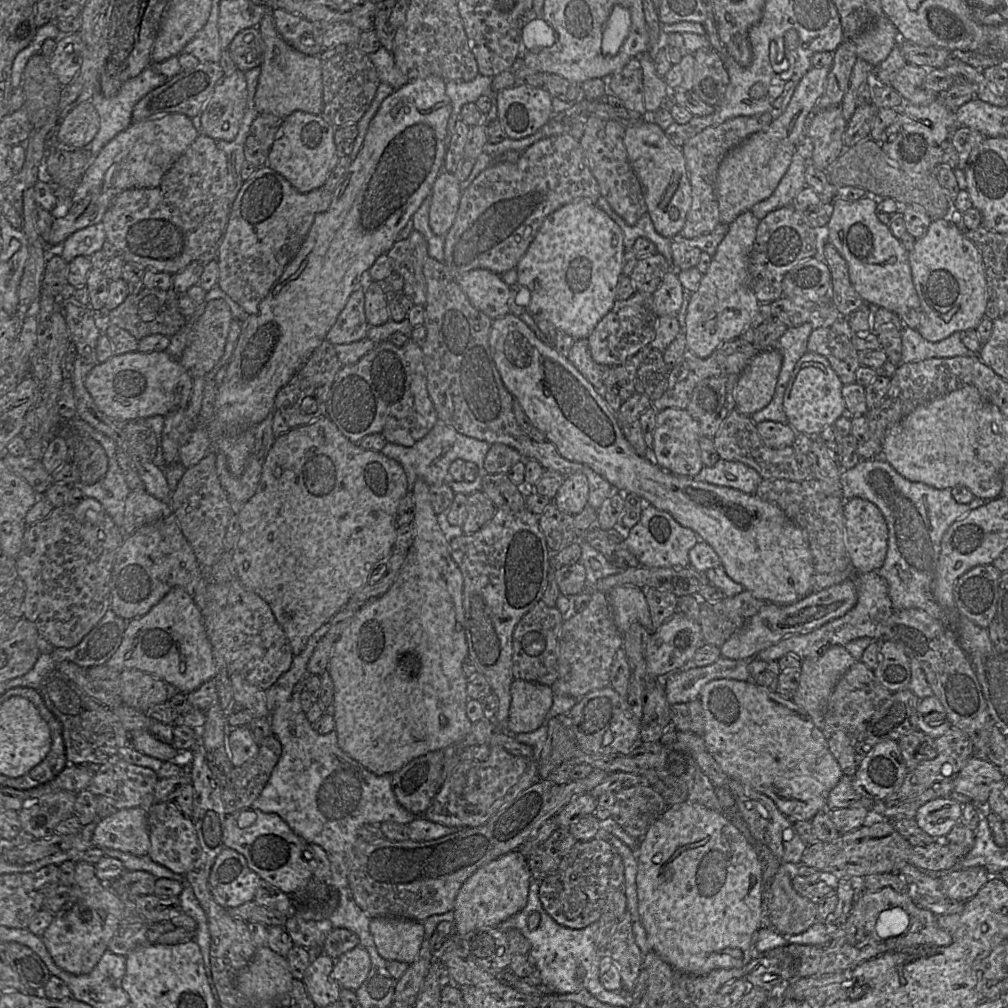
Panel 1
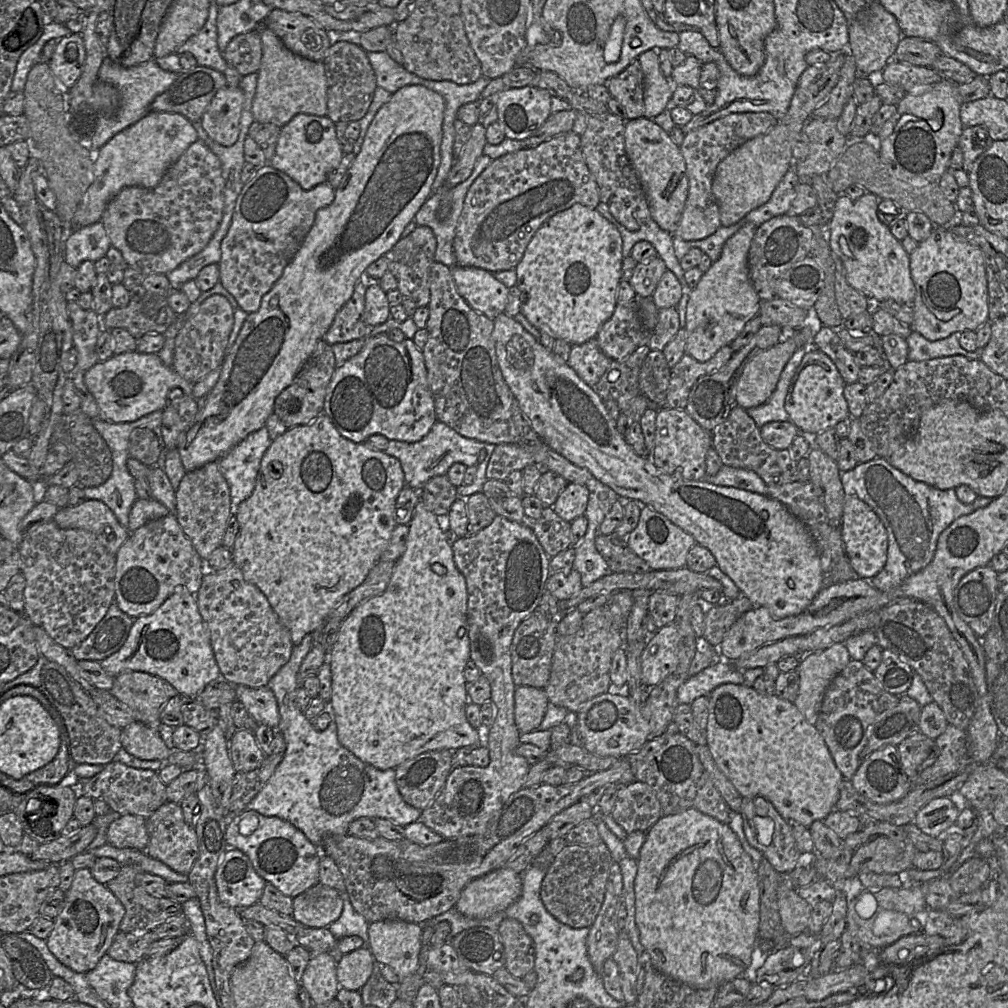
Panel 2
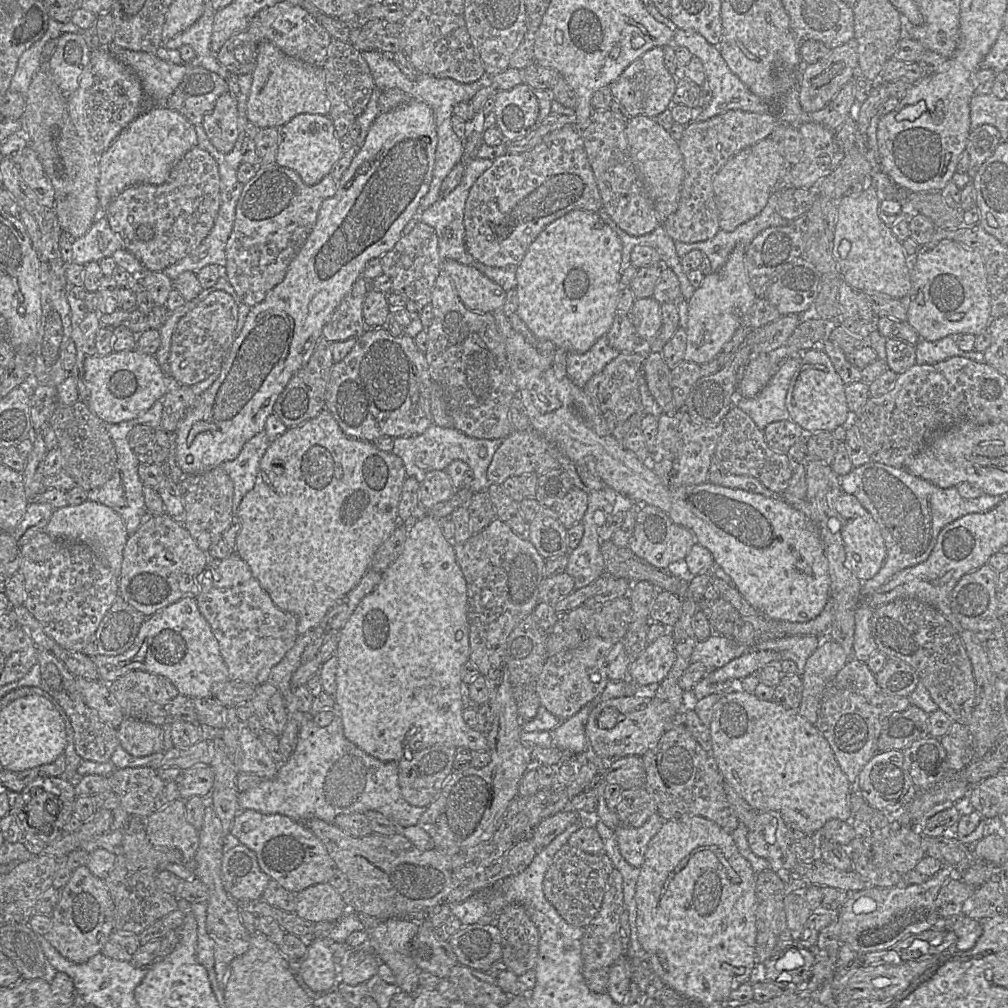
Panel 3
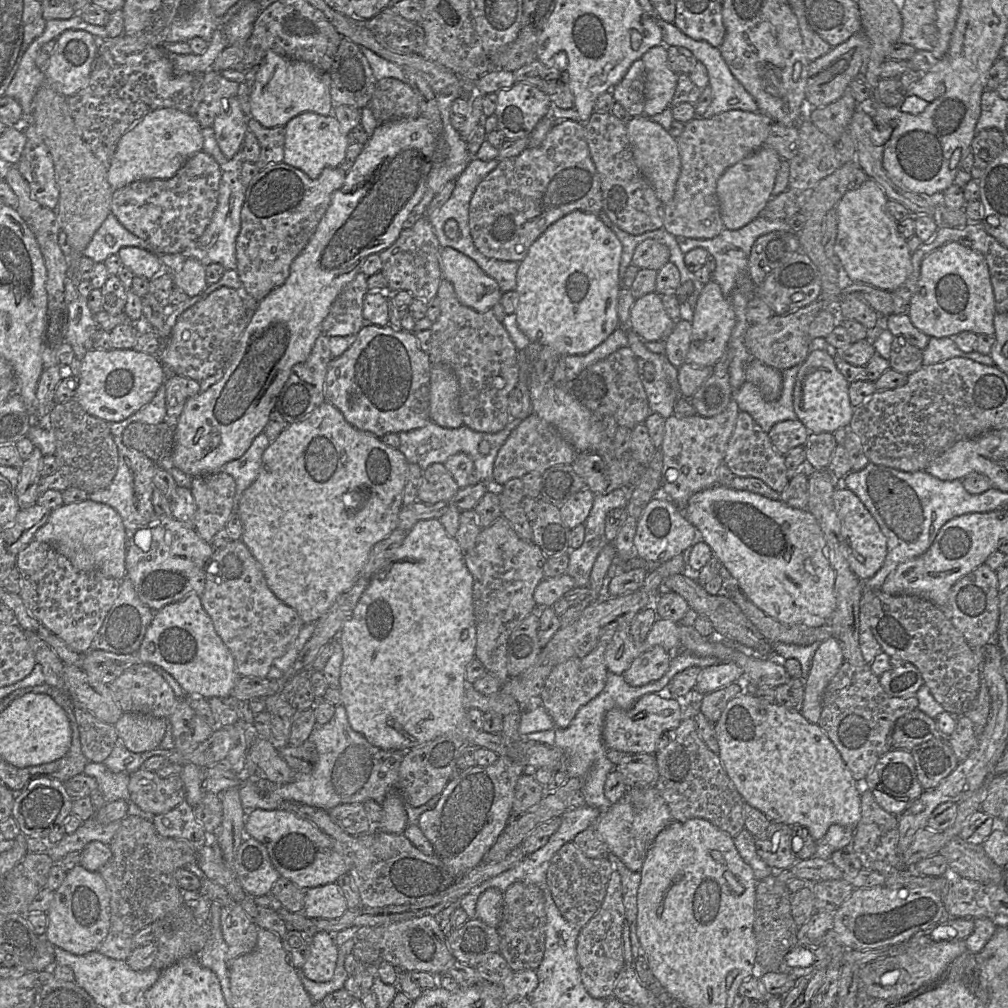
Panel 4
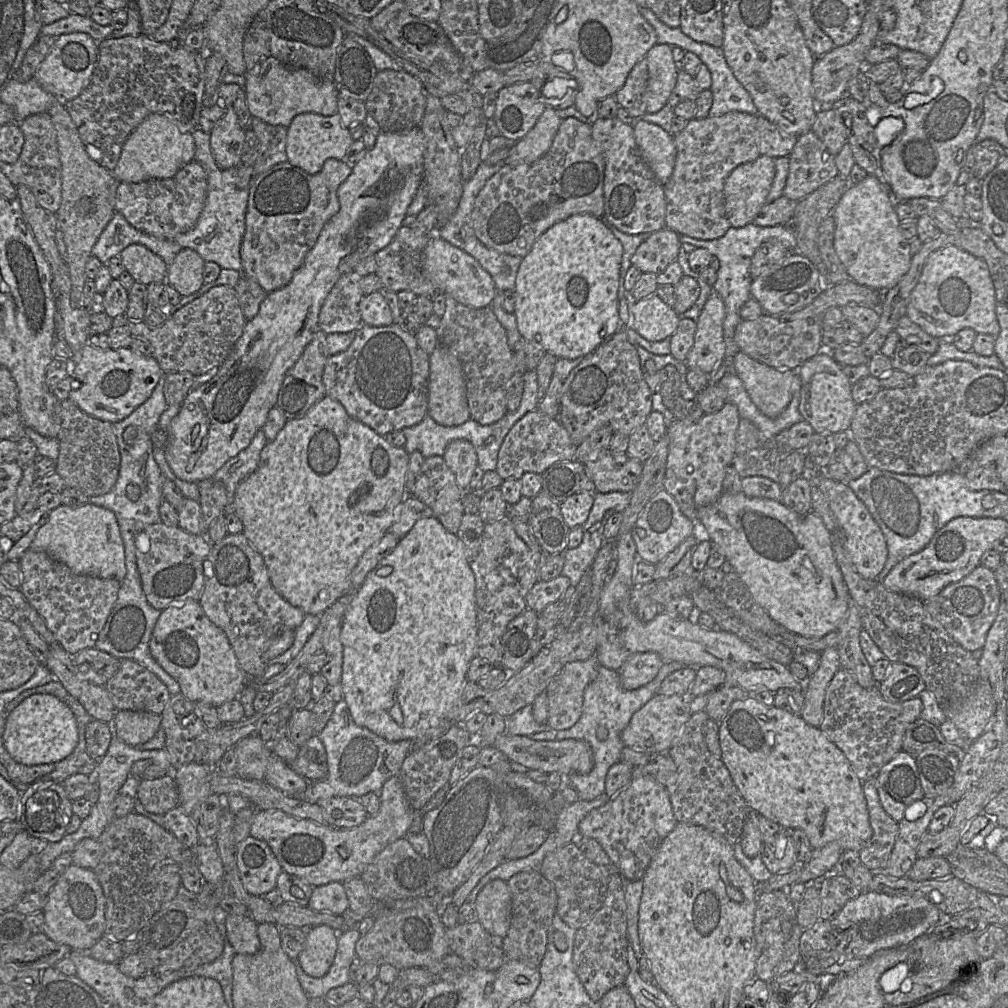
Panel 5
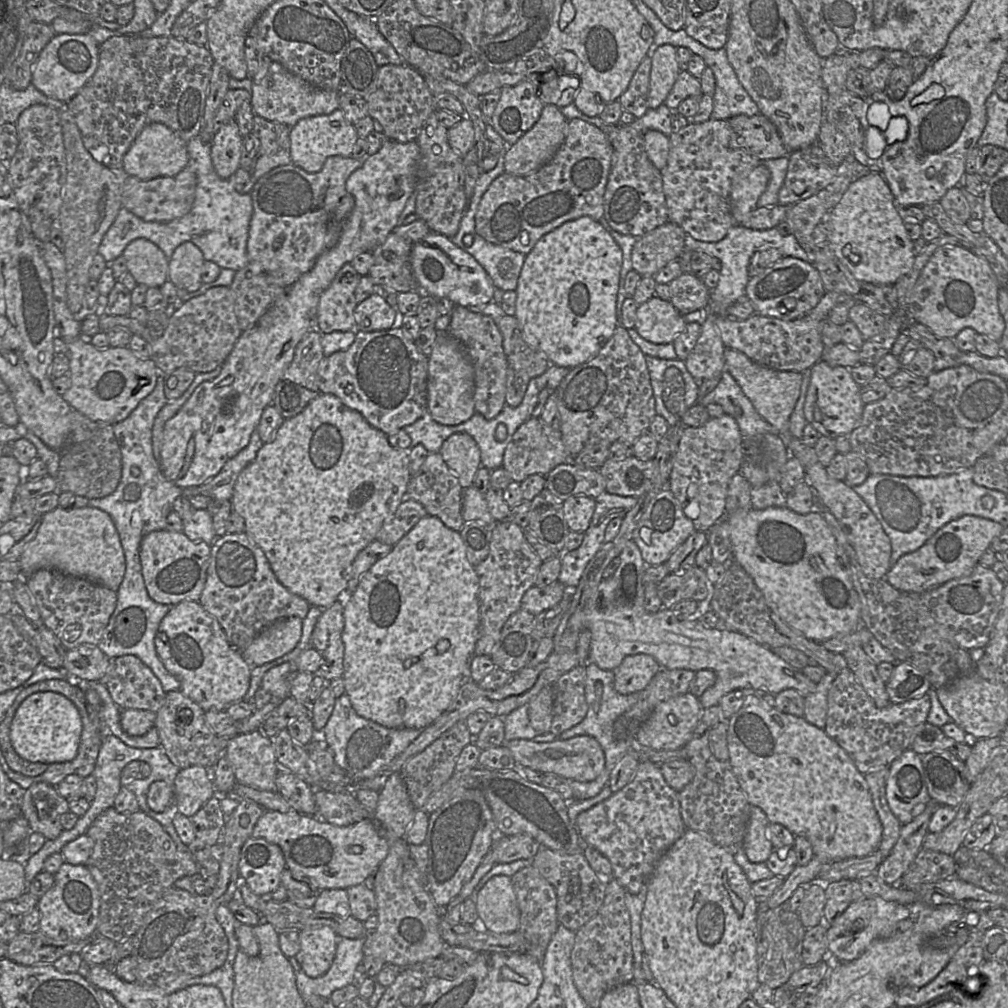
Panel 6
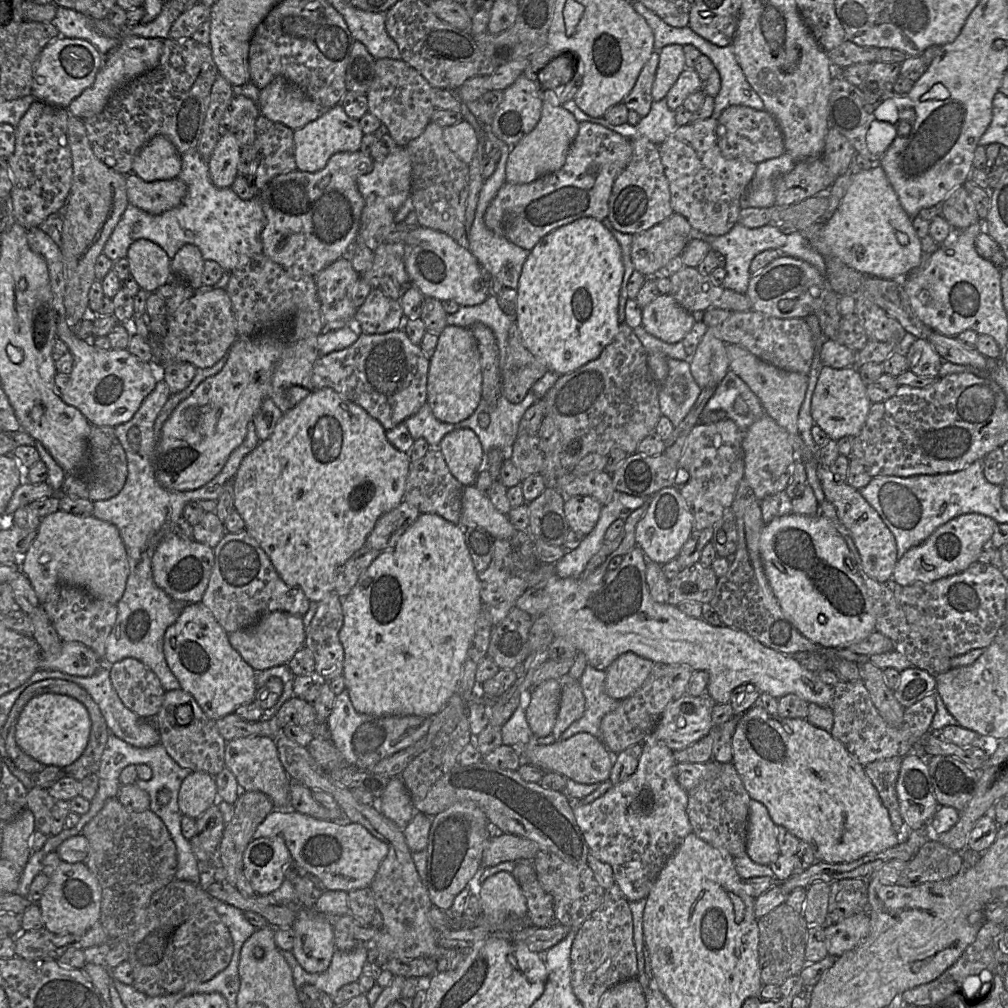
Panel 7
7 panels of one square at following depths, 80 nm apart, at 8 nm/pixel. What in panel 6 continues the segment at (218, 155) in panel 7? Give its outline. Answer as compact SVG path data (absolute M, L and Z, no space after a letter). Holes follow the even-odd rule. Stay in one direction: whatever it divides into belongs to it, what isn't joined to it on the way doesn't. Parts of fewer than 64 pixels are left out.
M235 118L226 122L214 135L211 158L216 173L222 179L229 179L240 167L242 140Z

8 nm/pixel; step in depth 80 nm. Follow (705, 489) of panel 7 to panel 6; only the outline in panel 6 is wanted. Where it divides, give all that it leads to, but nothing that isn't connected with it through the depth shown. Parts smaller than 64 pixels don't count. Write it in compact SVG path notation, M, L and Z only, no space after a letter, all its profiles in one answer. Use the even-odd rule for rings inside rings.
M724 413L720 417L711 417L704 425L700 427L692 427L692 426L684 427L679 441L678 449L674 457L672 470L668 481L668 488L673 493L675 498L680 502L681 508L685 516L692 520L696 531L708 532L708 530L713 524L715 524L720 519L723 519L723 517L726 514L726 497L729 482L731 478L740 471L742 464L743 464L743 437L741 435L736 420L732 416Z

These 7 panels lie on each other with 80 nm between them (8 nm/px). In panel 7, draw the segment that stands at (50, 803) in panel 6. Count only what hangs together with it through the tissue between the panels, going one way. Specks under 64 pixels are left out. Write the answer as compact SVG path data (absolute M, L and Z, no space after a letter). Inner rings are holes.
M35 787L28 791L27 808L33 813L36 831L50 836L59 834L70 812L69 801L53 797L48 789Z

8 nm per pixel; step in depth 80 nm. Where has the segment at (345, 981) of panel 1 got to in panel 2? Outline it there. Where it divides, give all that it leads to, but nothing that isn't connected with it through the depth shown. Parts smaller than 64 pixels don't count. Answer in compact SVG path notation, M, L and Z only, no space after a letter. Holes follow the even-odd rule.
M361 947L344 954L337 962L337 980L340 987L360 991L370 978L375 958L369 948Z

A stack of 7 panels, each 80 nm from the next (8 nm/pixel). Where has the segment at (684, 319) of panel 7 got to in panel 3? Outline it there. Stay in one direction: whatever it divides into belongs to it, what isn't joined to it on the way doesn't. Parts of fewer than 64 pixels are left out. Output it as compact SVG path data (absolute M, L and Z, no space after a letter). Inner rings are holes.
M653 296L635 299L629 315L644 342L650 342L657 336L662 326L662 314L661 304Z

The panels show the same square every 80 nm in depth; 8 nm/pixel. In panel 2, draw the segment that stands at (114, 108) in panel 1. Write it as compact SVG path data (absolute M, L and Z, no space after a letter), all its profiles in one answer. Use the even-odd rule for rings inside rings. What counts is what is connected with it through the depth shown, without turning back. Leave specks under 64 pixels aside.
M106 56L100 67L98 78L103 82L113 85L118 90L120 94L120 106L117 112L110 117L102 115L96 117L94 135L91 141L86 142L90 150L98 151L118 132L146 116L151 111L150 106L153 100L165 92L177 79L179 74L162 69L155 59L136 66L124 67Z

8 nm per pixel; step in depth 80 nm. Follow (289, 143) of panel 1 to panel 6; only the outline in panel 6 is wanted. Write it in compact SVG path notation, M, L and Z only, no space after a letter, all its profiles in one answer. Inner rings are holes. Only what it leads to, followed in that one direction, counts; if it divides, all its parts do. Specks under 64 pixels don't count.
M340 108L329 115L303 118L290 129L292 164L309 173L317 173L323 168L328 157L351 156L358 138L354 124L346 120Z

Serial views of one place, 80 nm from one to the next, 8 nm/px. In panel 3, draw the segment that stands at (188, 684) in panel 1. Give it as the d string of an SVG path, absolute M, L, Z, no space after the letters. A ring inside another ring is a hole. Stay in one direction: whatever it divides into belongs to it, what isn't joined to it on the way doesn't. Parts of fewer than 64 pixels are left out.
M184 596L147 617L133 645L124 653L91 658L98 668L100 681L106 684L130 671L141 670L167 678L179 694L189 698L214 697L218 686L230 681L211 627L201 614L196 599L190 596Z

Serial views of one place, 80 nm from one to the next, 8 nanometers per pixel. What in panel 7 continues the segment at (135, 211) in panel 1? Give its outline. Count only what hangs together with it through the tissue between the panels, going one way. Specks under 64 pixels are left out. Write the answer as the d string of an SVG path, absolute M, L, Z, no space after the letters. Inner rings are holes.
M135 173L127 175L129 204L153 215L178 207L187 195L187 185L179 178L146 182Z

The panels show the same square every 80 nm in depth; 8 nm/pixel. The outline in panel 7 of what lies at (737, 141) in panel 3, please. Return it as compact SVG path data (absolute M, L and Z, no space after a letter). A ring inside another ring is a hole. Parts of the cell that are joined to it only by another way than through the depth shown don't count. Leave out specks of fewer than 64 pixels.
M708 118L679 126L659 145L664 173L669 182L670 203L674 213L682 215L691 227L707 235L721 236L728 233L739 220L742 197L746 195L757 164L746 158L726 158L717 144L717 120Z

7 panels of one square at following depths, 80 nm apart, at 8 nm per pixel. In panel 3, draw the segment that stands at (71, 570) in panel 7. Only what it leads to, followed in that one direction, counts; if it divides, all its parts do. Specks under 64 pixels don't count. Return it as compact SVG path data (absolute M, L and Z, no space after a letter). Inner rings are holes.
M86 500L80 505L55 509L44 531L61 541L79 541L89 545L120 576L123 550L129 537L120 515L111 507Z

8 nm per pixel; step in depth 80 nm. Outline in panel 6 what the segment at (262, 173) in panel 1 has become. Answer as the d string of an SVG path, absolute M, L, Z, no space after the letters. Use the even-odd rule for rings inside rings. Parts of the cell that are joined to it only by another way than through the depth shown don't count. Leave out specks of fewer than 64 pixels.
M330 156L317 173L309 173L291 163L278 166L257 180L251 191L253 214L247 255L249 263L258 263L261 266L268 283L290 287L314 266L321 254L337 244L355 206L354 197L346 190L346 181L363 165L363 161L351 156Z

